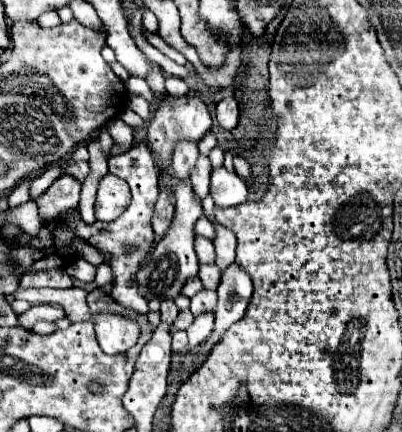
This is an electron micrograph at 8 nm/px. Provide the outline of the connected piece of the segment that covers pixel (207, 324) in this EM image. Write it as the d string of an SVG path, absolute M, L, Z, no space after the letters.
M206 313L206 315L198 315L194 319L194 323L186 329L188 333L188 349L194 349L198 347L202 341L206 341L206 337L210 335L212 331L212 325L214 325L214 315L212 313Z

